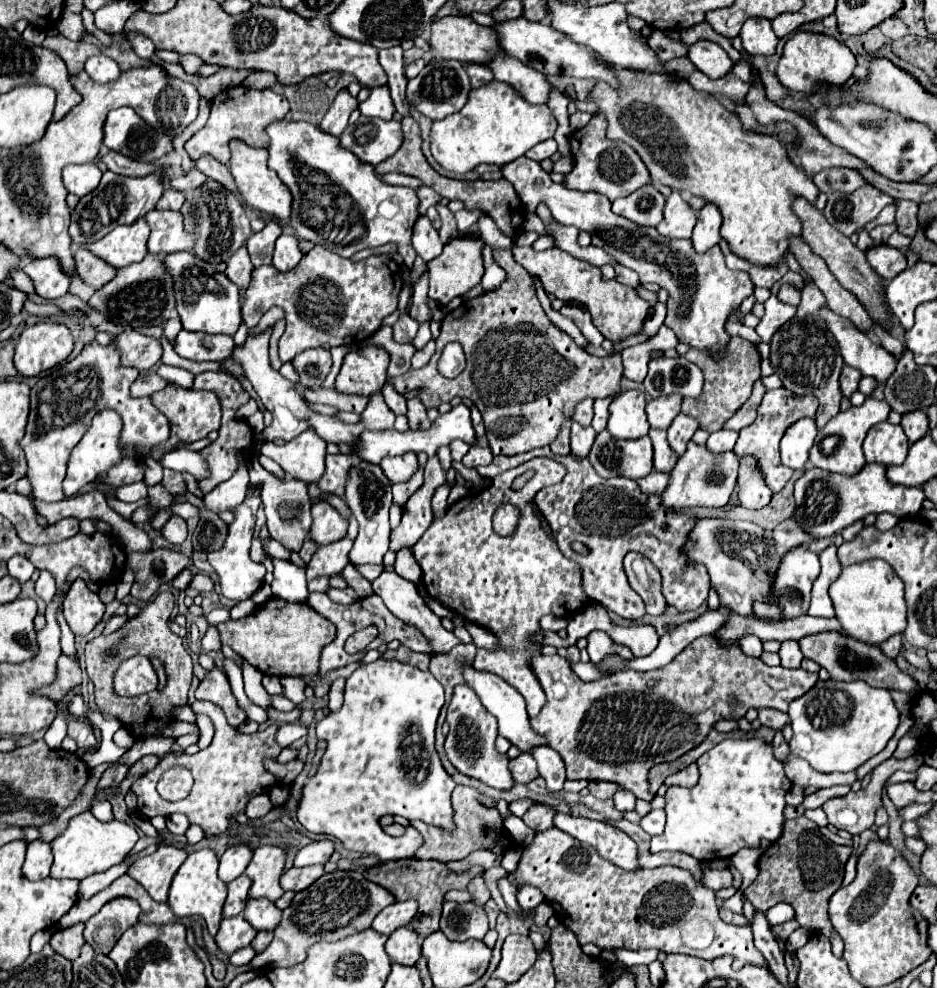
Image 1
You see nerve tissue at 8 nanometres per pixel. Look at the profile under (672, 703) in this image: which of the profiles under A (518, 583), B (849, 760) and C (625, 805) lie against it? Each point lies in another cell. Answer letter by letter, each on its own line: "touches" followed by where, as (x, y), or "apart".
A: touches (538, 682)
B: touches (801, 695)
C: touches (629, 790)

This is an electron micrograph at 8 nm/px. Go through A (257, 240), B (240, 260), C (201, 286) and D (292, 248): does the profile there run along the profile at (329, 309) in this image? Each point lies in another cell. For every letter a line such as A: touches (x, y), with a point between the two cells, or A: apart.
A: touches (262, 265)
B: touches (250, 277)
C: touches (240, 314)
D: touches (288, 269)

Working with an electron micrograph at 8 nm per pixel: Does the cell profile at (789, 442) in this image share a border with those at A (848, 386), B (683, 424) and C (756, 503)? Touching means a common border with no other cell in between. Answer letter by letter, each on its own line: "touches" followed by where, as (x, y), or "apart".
A: apart
B: apart
C: apart

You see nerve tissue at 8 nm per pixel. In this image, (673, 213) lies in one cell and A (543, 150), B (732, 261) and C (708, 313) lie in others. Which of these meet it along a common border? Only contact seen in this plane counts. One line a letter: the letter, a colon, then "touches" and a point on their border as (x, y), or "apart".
A: apart
B: apart
C: touches (670, 237)

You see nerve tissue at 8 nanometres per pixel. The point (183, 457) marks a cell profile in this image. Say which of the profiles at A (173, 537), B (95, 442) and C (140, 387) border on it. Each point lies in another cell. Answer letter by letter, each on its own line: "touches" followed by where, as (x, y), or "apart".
A: apart
B: apart
C: apart

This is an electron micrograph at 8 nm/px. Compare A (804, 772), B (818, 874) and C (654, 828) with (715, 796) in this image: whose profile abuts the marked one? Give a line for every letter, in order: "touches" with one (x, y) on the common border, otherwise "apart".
A: touches (785, 773)
B: touches (780, 833)
C: touches (664, 824)

